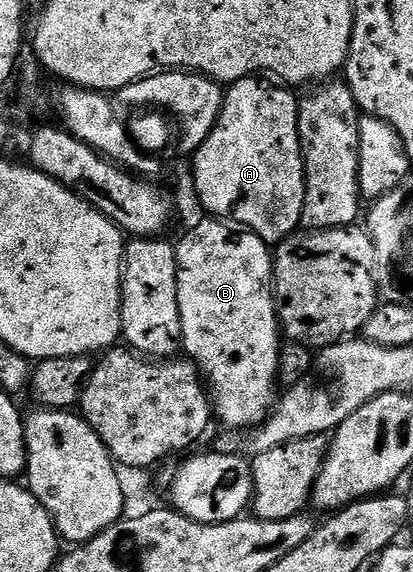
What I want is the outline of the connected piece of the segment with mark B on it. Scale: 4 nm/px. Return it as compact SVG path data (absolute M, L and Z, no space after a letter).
M212 217L202 218L202 223L197 223L181 240L176 240L177 249L177 284L179 285L179 313L181 314L181 339L183 351L201 372L207 390L211 396L213 414L216 422L222 423L225 429L233 433L241 433L252 429L261 423L273 410L278 398L279 372L281 370L281 349L283 346L283 332L281 324L277 321L277 303L273 300L273 257L270 244L265 243L252 231L238 229L228 222Z

